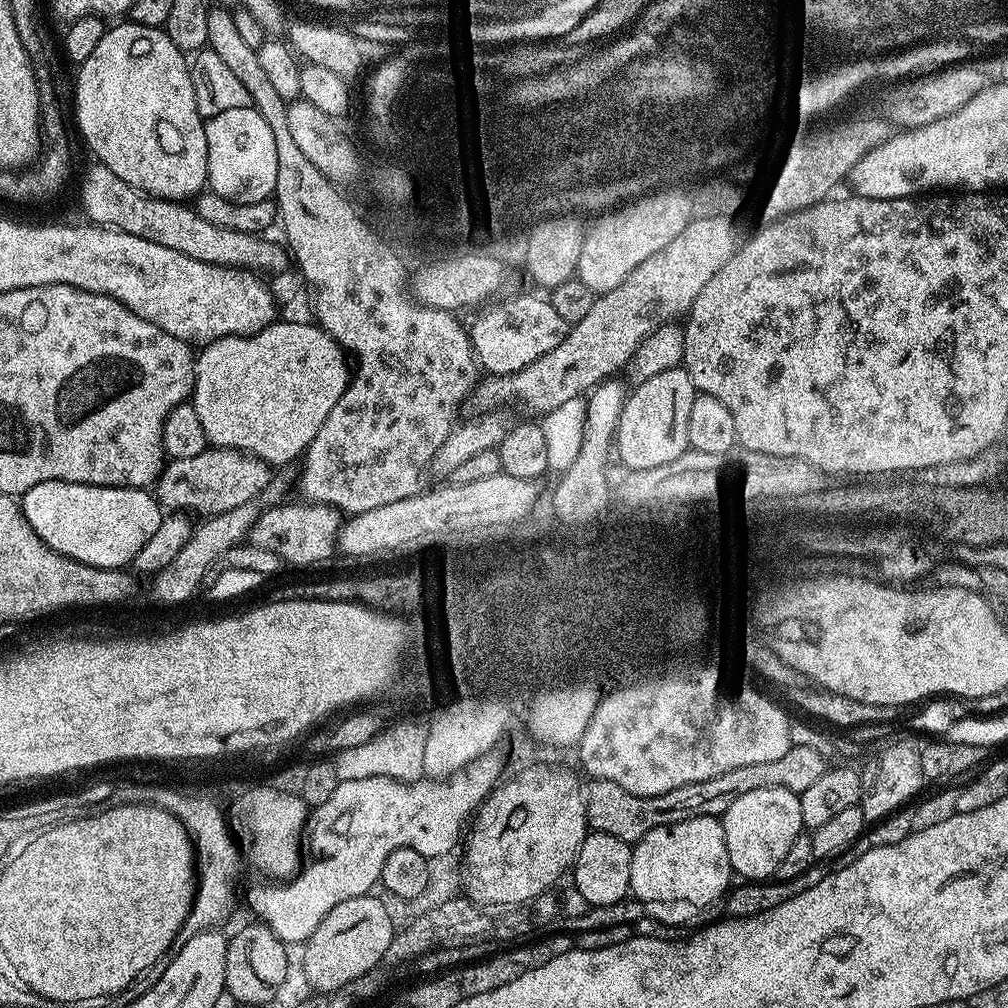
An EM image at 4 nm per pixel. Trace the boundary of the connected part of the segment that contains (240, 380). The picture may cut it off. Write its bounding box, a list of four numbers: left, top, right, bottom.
[190,320,350,466]

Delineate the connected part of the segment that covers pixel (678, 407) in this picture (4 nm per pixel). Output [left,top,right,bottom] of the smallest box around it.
[614,366,698,471]

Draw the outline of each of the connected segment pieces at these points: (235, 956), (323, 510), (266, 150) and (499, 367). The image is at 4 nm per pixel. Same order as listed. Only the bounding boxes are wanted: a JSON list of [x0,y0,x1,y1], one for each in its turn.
[[224,922,289,1006],[250,502,342,568],[204,105,277,204],[470,296,569,376]]

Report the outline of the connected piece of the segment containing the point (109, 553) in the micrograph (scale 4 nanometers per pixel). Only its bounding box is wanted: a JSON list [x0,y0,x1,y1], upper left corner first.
[23,480,162,569]

